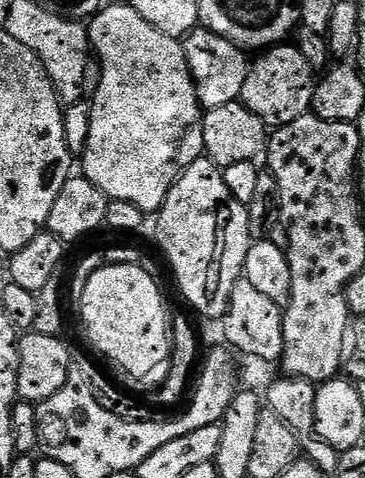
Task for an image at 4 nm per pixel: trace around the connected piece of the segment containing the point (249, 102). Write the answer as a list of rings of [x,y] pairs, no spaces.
[[[275,45],[263,50],[259,54],[262,56],[249,64],[247,80],[244,81],[240,102],[267,125],[291,123],[312,107],[310,63],[296,48],[286,46]]]

